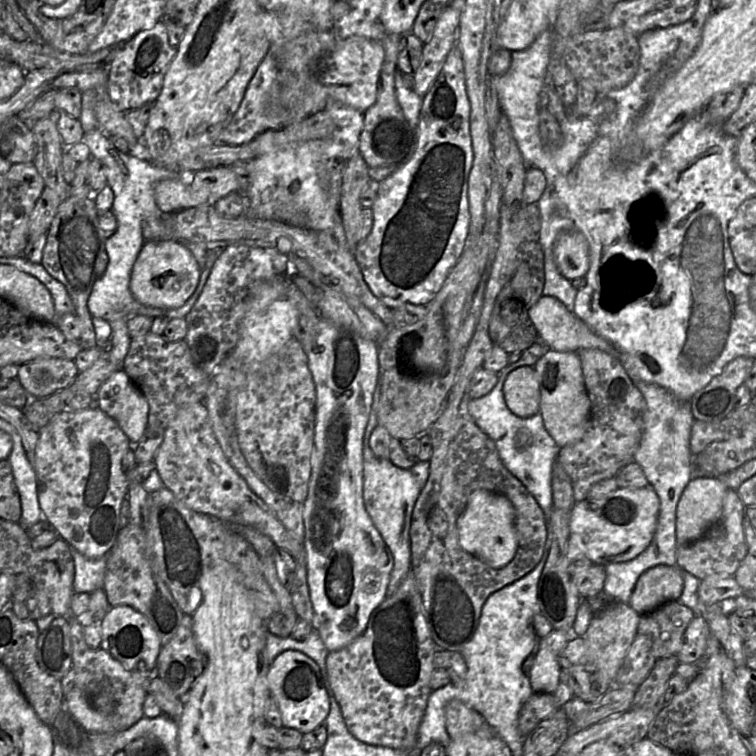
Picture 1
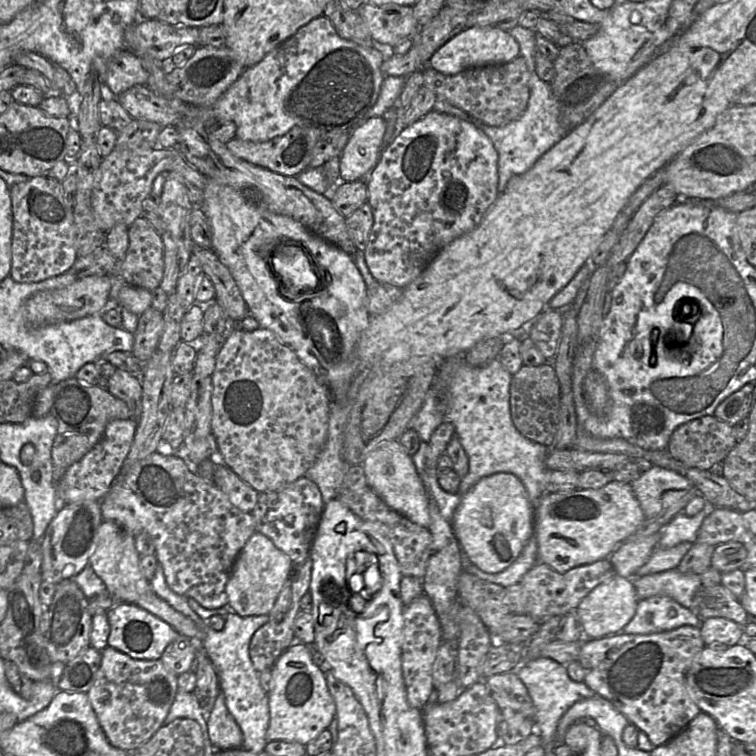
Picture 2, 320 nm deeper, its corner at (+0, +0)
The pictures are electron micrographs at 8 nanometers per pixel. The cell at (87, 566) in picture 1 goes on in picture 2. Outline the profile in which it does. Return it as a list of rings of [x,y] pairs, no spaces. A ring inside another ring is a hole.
[[[158,560],[155,574],[149,583],[158,597],[192,619],[201,630],[201,644],[217,672],[219,691],[224,694],[226,707],[243,733],[242,748],[254,753],[263,752],[267,744],[266,732],[270,722],[269,698],[268,693],[260,685],[260,674],[251,661],[249,646],[254,633],[269,622],[269,614],[242,617],[234,611],[228,611],[224,629],[216,631],[189,606],[187,597],[170,589],[166,583],[163,567]]]

